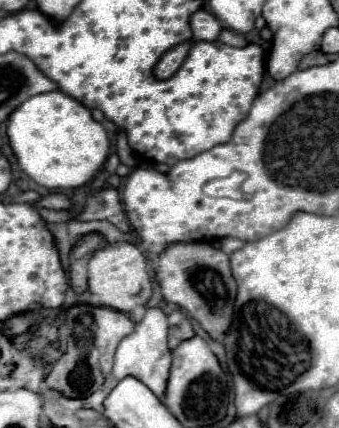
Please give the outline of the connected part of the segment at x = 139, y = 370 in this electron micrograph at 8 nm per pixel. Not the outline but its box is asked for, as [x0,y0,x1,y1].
[113,308,171,400]

